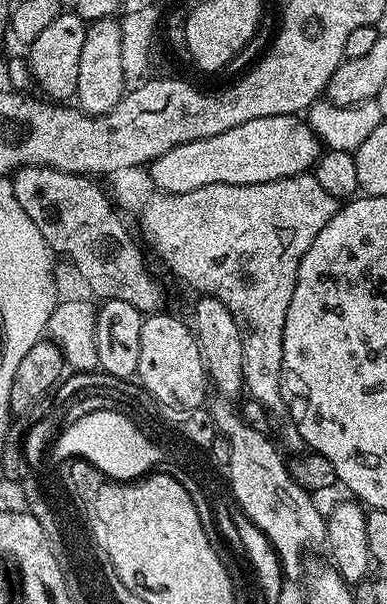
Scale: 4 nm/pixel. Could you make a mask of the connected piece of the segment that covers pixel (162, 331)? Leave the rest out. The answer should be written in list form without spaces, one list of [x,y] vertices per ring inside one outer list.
[[[169,311],[148,314],[143,320],[143,332],[139,335],[139,367],[136,380],[158,406],[165,409],[189,409],[204,406],[210,384],[207,382],[205,364],[197,346],[196,336],[188,324],[185,325]]]

